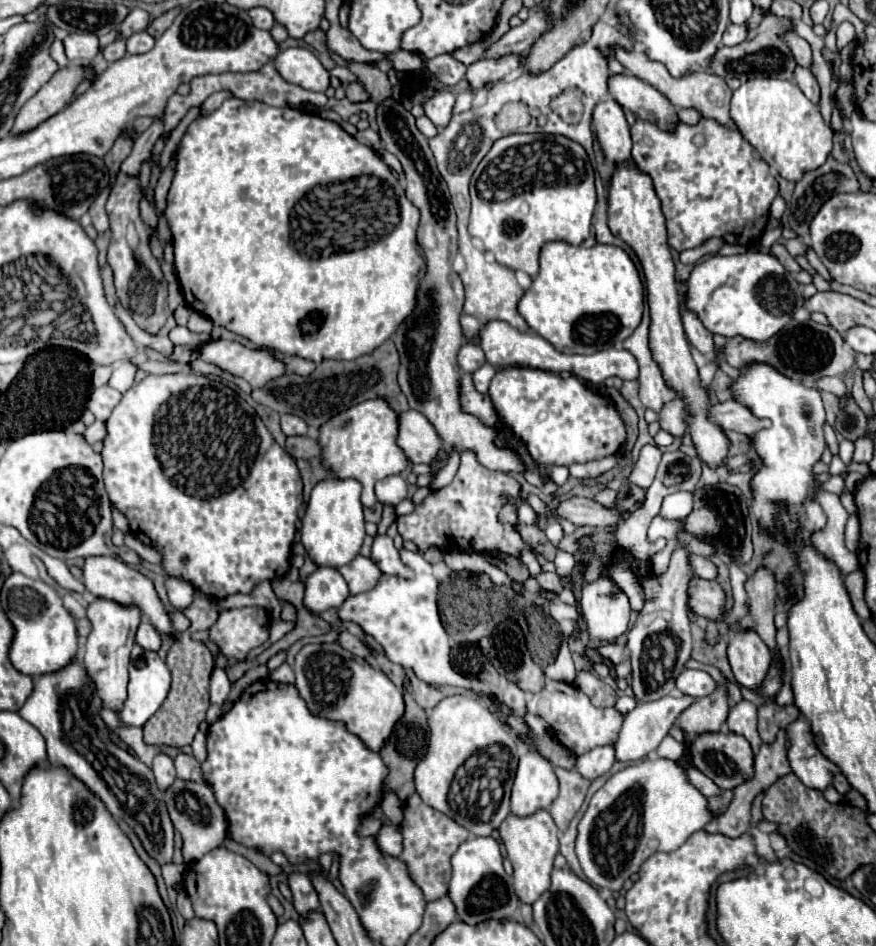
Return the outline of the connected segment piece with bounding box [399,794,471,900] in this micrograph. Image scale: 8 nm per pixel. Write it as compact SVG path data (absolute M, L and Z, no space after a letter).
M413 794L405 802L405 818L401 822L403 834L403 862L407 862L411 870L411 878L419 884L425 894L425 900L437 900L447 894L447 884L451 878L451 856L459 848L461 842L471 838L471 832L459 826L455 820L445 816L443 812L427 806L419 794Z

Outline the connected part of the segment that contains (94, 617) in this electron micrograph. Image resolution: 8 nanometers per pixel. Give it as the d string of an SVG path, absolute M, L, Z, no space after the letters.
M95 598L87 606L87 618L93 624L93 630L87 638L87 654L83 664L87 666L87 674L95 686L99 686L99 696L103 698L103 706L119 710L123 698L127 698L127 666L129 652L135 644L135 630L141 622L141 612L137 606L125 606L107 598Z

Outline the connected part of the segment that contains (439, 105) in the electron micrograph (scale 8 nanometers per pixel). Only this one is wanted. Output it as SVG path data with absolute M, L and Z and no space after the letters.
M437 90L435 96L431 100L425 102L425 116L437 126L437 128L445 128L451 120L451 112L455 106L455 96L449 90Z

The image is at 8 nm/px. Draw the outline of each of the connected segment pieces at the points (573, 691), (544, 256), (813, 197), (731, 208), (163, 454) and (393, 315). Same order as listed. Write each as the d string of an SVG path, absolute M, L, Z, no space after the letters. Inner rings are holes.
M547 680L545 688L531 696L531 700L527 702L527 712L543 718L553 728L559 744L571 750L571 754L575 756L581 756L597 746L613 746L619 726L625 718L617 708L597 708L579 688L555 680Z
M561 240L543 244L539 256L539 274L533 278L529 292L517 302L517 312L529 324L533 332L545 338L555 350L567 354L593 354L619 344L631 336L631 330L639 326L643 316L643 284L633 260L625 250L607 244L595 244L591 248L571 246Z
M829 156L823 166L809 172L805 178L809 184L803 188L803 194L799 198L793 198L789 208L789 226L801 238L807 238L811 220L831 196L859 192L855 172L849 168L849 164L837 162L833 156Z
M699 116L697 124L691 126L679 122L673 132L667 132L649 120L637 118L631 126L631 138L633 160L639 172L651 176L655 192L661 200L663 216L667 218L667 234L671 248L683 252L687 248L701 246L709 238L723 238L727 244L749 246L763 234L769 220L771 202L779 194L779 184L771 176L767 162L757 156L755 148L741 136L735 126L723 126L713 118ZM697 134L705 138L703 144L695 144Z
M183 372L161 374L161 376L147 374L139 384L131 386L123 394L123 400L117 404L117 408L113 410L113 414L107 420L107 432L109 434L103 442L105 446L103 446L101 456L105 462L103 480L105 480L109 500L129 520L131 534L135 536L135 522L137 522L137 538L147 546L151 546L151 542L153 542L153 548L157 552L161 552L163 566L169 576L177 576L185 582L191 582L197 590L211 596L213 600L219 600L219 598L225 598L225 596L231 596L237 592L247 594L255 588L255 584L259 584L263 580L273 580L273 578L285 576L285 572L289 568L289 558L291 558L291 542L295 538L297 512L303 502L303 482L301 482L299 470L295 466L295 460L279 444L271 444L273 436L265 428L265 424L261 422L257 412L241 396L237 396L229 386L225 386L217 380L211 380L203 374L183 374Z
M227 98L209 116L199 116L179 142L177 170L173 176L165 216L173 232L175 266L185 302L209 316L217 326L241 334L263 348L273 348L289 356L301 356L319 364L321 360L355 360L381 346L415 308L415 290L423 270L423 258L415 242L419 210L407 202L391 168L365 144L359 144L339 124L294 108L275 108L263 102L245 102Z

